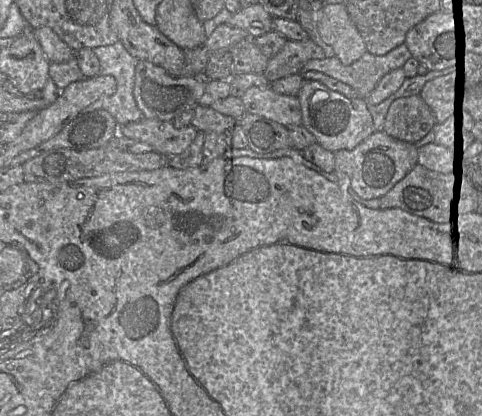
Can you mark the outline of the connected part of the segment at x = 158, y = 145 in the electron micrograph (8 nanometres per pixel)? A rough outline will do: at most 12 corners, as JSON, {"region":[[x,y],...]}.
{"region":[[142,118],[117,136],[144,142],[164,156],[183,153],[198,130]]}

